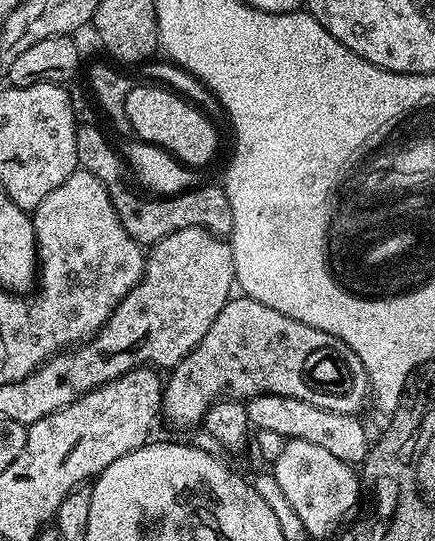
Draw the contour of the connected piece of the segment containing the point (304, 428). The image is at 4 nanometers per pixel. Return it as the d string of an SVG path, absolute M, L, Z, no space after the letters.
M261 394L246 401L247 413L252 429L272 431L287 440L304 440L314 442L329 450L329 454L341 458L341 462L352 466L362 465L367 456L369 439L363 429L360 417L348 412L325 410L321 406L313 406L313 402L305 402L301 398L289 398L281 394Z

